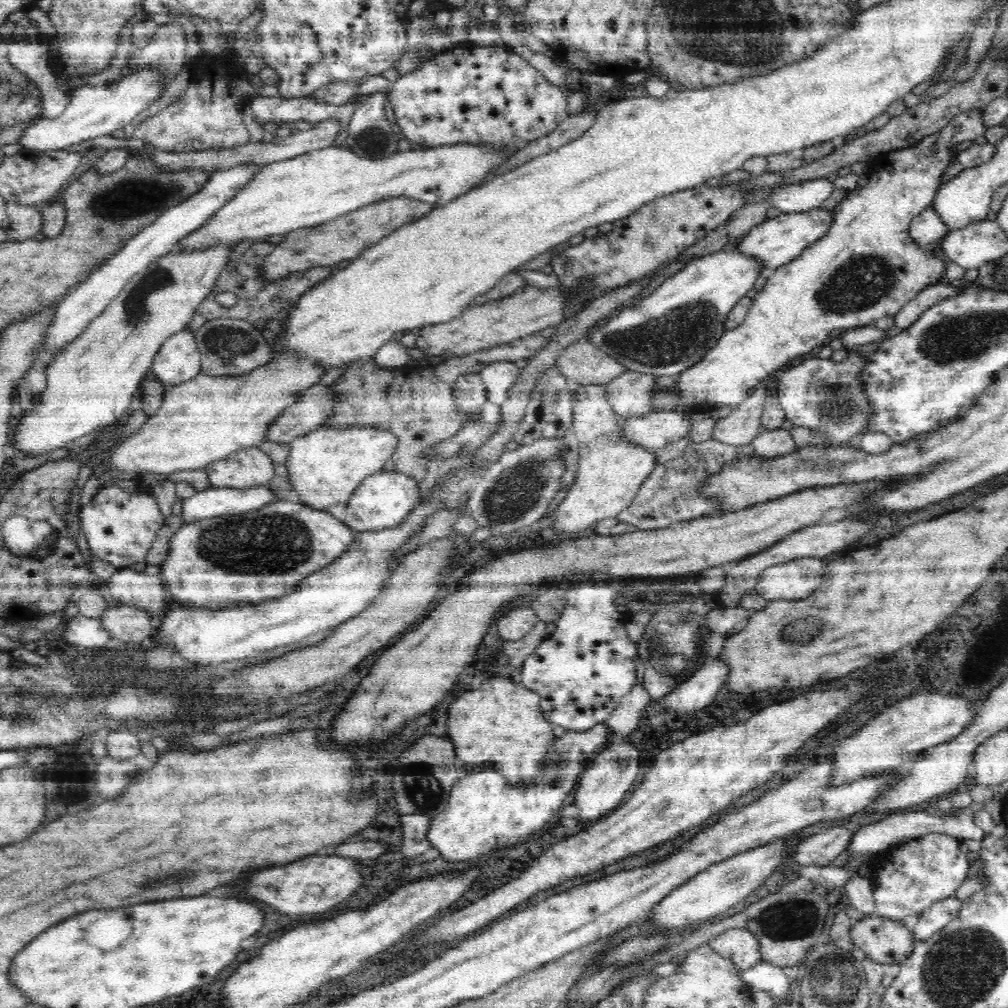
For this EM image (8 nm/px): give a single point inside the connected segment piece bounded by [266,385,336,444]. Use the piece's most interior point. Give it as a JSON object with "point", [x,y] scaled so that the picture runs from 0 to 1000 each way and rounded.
{"point":[311,404]}

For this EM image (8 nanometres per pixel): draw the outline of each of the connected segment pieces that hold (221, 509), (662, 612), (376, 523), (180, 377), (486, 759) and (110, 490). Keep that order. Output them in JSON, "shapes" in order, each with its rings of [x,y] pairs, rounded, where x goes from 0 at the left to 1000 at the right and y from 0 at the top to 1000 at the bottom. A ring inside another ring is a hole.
{"shapes":[[[[267,481],[248,484],[208,483],[182,496],[181,518],[194,518],[223,510],[246,509],[274,498]]],[[[625,596],[619,606],[625,609],[635,605],[645,605],[647,612],[640,623],[640,628],[634,638],[631,638],[632,650],[640,661],[637,681],[647,690],[659,690],[675,677],[683,674],[692,662],[700,657],[701,651],[711,651],[716,647],[718,632],[713,631],[700,622],[700,610],[692,610],[683,605],[677,605],[673,598],[643,598],[640,596]]],[[[379,466],[364,472],[349,488],[339,518],[355,529],[373,528],[381,524],[391,524],[401,517],[417,498],[415,479],[398,468]]],[[[188,326],[172,331],[152,358],[151,370],[161,381],[172,384],[191,377],[199,368],[199,351],[192,329]]],[[[488,673],[478,679],[478,683],[458,688],[450,694],[444,710],[446,732],[452,740],[452,750],[460,754],[460,758],[480,758],[496,764],[504,772],[506,780],[514,780],[520,774],[528,774],[536,768],[538,754],[544,748],[544,740],[550,736],[548,718],[543,715],[535,699],[536,691],[529,685],[524,685],[516,677],[506,677],[504,673]]],[[[115,479],[99,484],[92,496],[81,502],[80,507],[80,527],[87,537],[90,550],[116,563],[144,558],[145,552],[151,544],[153,533],[163,520],[163,512],[161,512],[159,502],[156,501],[156,495],[151,488],[121,485]]]]}

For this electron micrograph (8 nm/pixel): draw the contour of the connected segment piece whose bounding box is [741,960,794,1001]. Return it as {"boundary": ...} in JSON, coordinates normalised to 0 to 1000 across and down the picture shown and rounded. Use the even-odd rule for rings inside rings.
{"boundary":[[[758,952],[736,963],[735,971],[746,982],[756,982],[766,987],[770,993],[782,989],[788,978],[780,969],[777,959],[768,958]]]}

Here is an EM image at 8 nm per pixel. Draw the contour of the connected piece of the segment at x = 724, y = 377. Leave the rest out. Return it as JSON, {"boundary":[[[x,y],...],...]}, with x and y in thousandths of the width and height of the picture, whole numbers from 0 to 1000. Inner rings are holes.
{"boundary":[[[974,107],[949,113],[940,125],[921,133],[909,145],[893,147],[872,153],[873,167],[861,173],[861,183],[844,190],[826,208],[826,219],[821,230],[782,262],[763,270],[758,285],[745,297],[745,305],[738,319],[713,335],[710,343],[683,367],[671,375],[671,391],[675,394],[679,409],[702,402],[705,405],[723,403],[730,405],[760,375],[777,367],[781,359],[791,353],[806,349],[807,345],[820,340],[825,327],[842,327],[867,321],[871,315],[886,313],[921,283],[936,278],[938,258],[929,245],[913,243],[901,230],[908,214],[926,202],[935,179],[935,173],[945,155],[946,146],[956,139],[966,139],[978,131],[973,113]]]}

